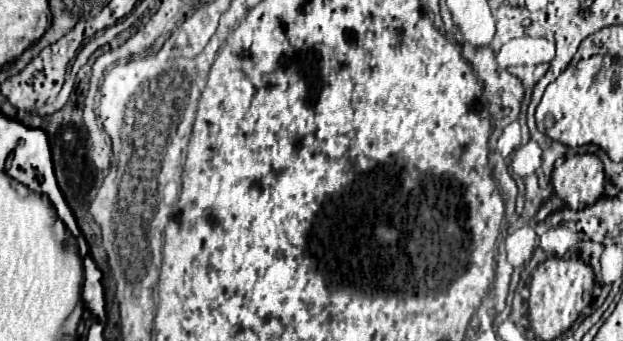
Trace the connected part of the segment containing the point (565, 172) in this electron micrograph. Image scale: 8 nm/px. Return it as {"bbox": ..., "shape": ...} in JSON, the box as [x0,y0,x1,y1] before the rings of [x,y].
{"bbox":[552,155,606,209],"shape":[[[574,155],[552,173],[556,197],[570,209],[594,205],[604,195],[606,175],[602,161],[596,155]]]}

